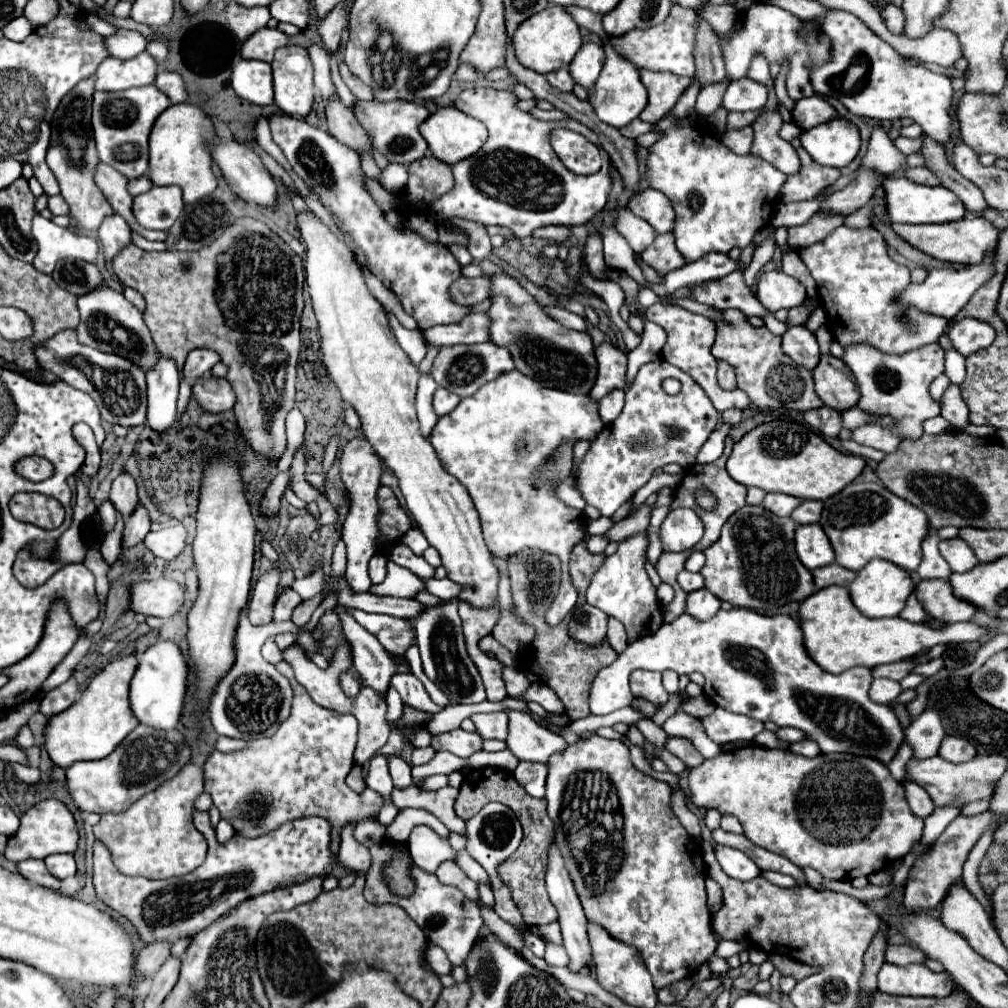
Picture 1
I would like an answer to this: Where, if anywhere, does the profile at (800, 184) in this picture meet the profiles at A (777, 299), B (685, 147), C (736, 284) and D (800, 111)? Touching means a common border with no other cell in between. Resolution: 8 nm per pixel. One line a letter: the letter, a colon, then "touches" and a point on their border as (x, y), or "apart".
A: apart
B: touches (780, 188)
C: apart
D: apart

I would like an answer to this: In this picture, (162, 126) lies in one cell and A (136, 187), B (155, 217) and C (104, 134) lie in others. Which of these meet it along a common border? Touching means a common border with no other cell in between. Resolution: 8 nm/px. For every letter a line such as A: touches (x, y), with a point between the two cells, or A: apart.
A: touches (150, 180)
B: touches (171, 185)
C: touches (148, 139)

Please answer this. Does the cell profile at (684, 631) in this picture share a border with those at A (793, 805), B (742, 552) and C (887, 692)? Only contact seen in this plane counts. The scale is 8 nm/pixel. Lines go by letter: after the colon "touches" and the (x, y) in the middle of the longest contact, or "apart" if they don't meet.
A: touches (855, 754)
B: touches (750, 609)
C: touches (871, 699)

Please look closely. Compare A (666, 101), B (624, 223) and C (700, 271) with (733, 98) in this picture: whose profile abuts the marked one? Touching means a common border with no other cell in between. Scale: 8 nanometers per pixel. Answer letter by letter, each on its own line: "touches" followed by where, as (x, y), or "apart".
A: apart
B: apart
C: apart

